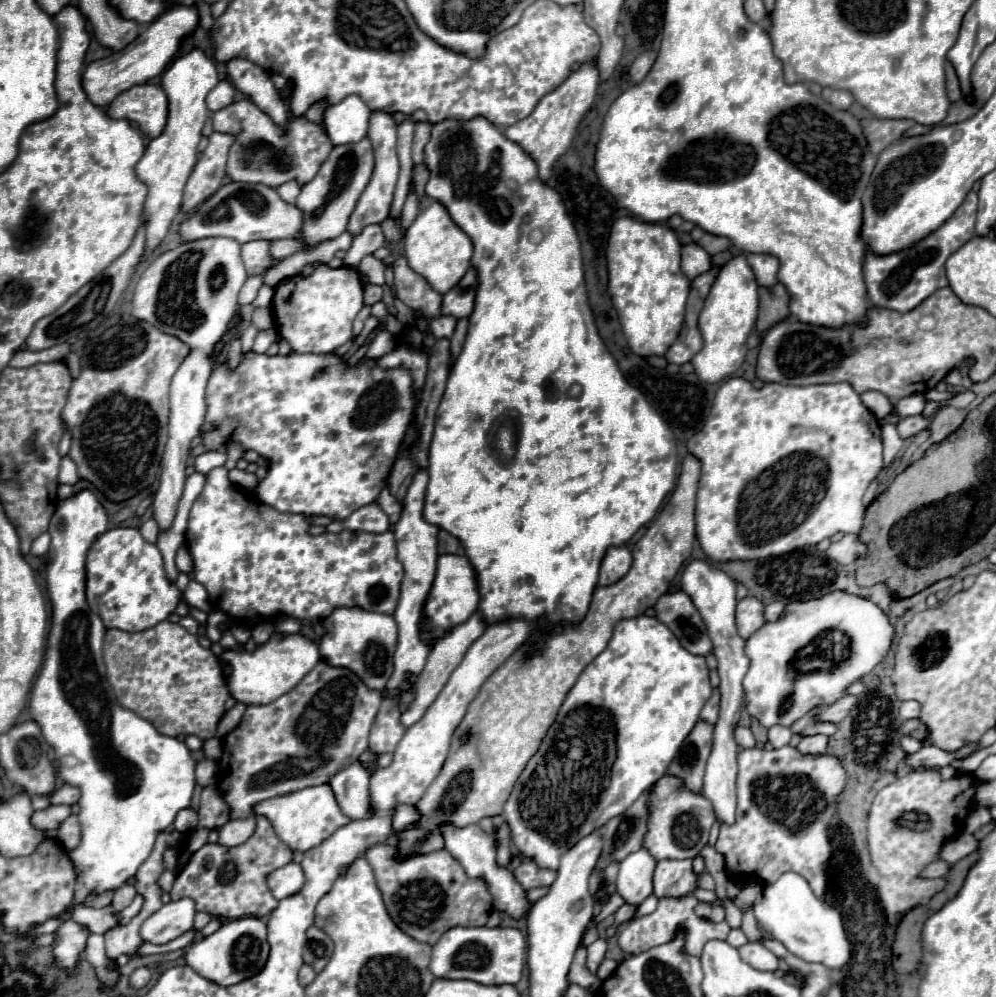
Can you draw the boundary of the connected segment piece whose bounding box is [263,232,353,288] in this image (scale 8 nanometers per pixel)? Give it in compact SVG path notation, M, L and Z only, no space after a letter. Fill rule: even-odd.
M343 232L339 238L323 242L313 252L291 250L291 240L273 240L269 244L269 256L275 262L263 272L265 288L275 286L279 280L293 278L293 276L311 276L317 264L329 264L337 250L345 250L345 244L351 244L351 236Z

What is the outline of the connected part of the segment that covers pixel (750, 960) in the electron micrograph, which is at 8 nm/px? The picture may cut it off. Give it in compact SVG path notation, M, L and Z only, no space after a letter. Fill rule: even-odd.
M747 942L745 946L739 948L739 954L741 954L743 962L753 966L755 970L767 970L767 972L777 972L779 970L779 966L777 966L779 958L757 942Z

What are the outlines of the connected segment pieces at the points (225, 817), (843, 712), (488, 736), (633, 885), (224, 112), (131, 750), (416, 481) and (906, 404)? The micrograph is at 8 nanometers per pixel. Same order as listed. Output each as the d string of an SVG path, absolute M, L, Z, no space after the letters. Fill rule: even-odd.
M215 786L203 788L197 814L199 814L199 826L209 828L209 830L219 830L231 820L231 816L229 816L231 810L229 810L227 802L223 800L219 788L215 788Z
M841 696L831 706L823 706L823 710L815 716L815 722L833 722L833 724L837 724L851 712L855 702L857 702L855 696Z
M687 454L683 458L683 464L681 464L681 474L679 474L677 488L669 496L669 500L663 506L661 514L651 522L651 526L647 528L643 538L633 546L633 566L631 566L631 570L619 582L615 582L611 586L603 586L603 588L599 586L595 590L593 602L589 606L591 614L587 612L585 620L579 626L563 624L565 626L563 632L555 632L551 626L547 626L549 628L549 638L545 640L545 646L543 646L541 654L527 660L527 652L531 648L527 644L523 644L503 666L499 666L499 670L495 670L487 678L487 682L481 686L479 694L469 704L469 710L467 710L465 718L461 720L459 728L453 734L451 752L449 752L439 776L431 782L431 786L427 788L423 798L415 804L415 808L419 812L417 826L397 832L397 836L399 836L397 858L399 860L407 860L407 858L417 856L417 854L431 854L431 852L443 850L445 842L443 842L441 826L447 824L447 822L457 826L457 828L463 828L463 826L469 826L469 824L477 824L481 818L503 814L503 804L507 802L519 774L523 772L523 768L527 766L531 756L539 750L541 740L545 738L549 726L555 722L557 712L559 712L567 692L577 682L579 674L585 670L587 664L591 664L605 650L605 646L611 638L613 626L619 620L641 616L647 608L653 608L659 594L667 592L671 580L675 578L675 574L679 572L683 562L691 556L691 548L693 548L693 542L695 542L693 512L695 512L695 494L697 494L699 474L701 474L699 458L695 458L693 454Z
M639 848L623 858L619 864L617 894L621 894L629 904L641 904L653 892L655 864L657 860L647 852L647 848Z
M239 100L221 108L213 114L213 130L231 134L235 142L231 144L231 154L249 154L259 148L259 158L229 158L227 160L227 176L233 182L251 182L251 184L265 184L269 188L279 188L285 182L295 180L299 186L305 186L309 180L315 178L321 164L327 160L329 152L333 150L331 140L319 128L319 124L303 118L303 116L289 116L287 126L277 126L263 110L255 106L251 100Z
M83 490L77 496L63 500L57 504L57 510L51 518L49 534L51 548L47 552L47 594L53 606L51 614L51 632L47 638L47 652L43 666L33 682L29 694L29 712L31 718L41 726L43 738L55 750L55 762L59 776L81 790L79 800L79 824L81 824L81 842L77 848L69 850L69 860L75 868L75 896L73 902L57 916L59 928L53 932L53 958L55 966L63 972L73 972L79 956L85 952L85 944L89 938L89 928L71 920L71 912L77 904L85 904L89 896L99 896L109 890L119 890L129 878L135 876L137 868L147 860L153 850L155 838L159 832L165 832L179 810L191 808L193 798L193 776L195 776L195 760L191 758L189 748L177 740L159 734L151 722L139 718L135 712L125 710L115 702L115 694L105 680L105 664L103 664L103 636L105 626L103 620L89 608L85 596L87 584L87 552L95 544L97 536L107 530L107 514L99 500Z
M417 470L417 474L413 476L413 482L407 488L407 496L403 500L401 518L395 524L395 530L393 530L397 546L399 546L397 558L399 558L399 562L405 568L405 576L401 580L399 604L397 604L395 614L393 614L393 618L397 622L397 628L399 628L399 642L397 642L397 652L395 652L395 670L393 670L391 682L387 684L385 694L395 694L395 690L399 690L399 682L403 682L403 674L413 672L417 676L419 670L423 670L427 654L431 650L419 638L419 618L421 618L423 602L425 602L425 598L427 598L427 594L431 590L433 580L435 580L435 568L437 568L437 532L439 532L439 528L423 520L425 486L427 486L427 472L425 470Z
M911 394L911 396L901 398L901 400L895 404L895 410L893 410L891 414L883 416L879 422L881 422L881 424L897 424L897 422L901 422L903 418L921 414L923 408L925 408L923 394Z

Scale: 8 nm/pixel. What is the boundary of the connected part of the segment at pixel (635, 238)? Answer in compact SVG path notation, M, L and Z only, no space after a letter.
M623 216L613 222L611 234L607 240L607 292L613 300L613 306L617 310L617 318L623 328L623 336L637 356L663 356L671 342L679 336L679 330L683 326L685 316L685 302L689 296L689 280L683 276L679 262L681 262L681 244L675 236L675 232L669 226L663 224L645 224L637 218Z

